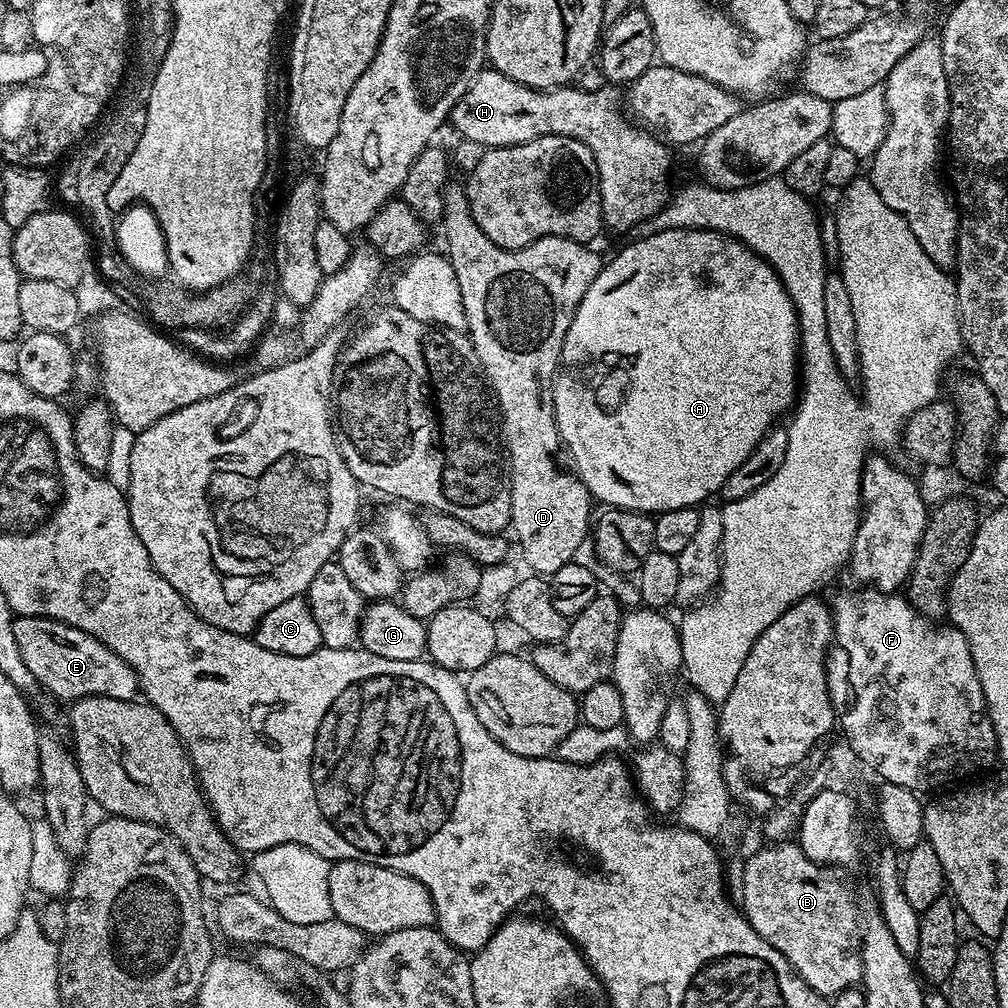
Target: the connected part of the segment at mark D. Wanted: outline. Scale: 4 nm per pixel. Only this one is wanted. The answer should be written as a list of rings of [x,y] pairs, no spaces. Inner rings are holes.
[[[455,182],[449,183],[444,191],[444,218],[442,227],[444,227],[444,244],[448,260],[454,266],[454,274],[458,274],[458,286],[462,289],[462,306],[466,310],[466,322],[468,323],[466,335],[472,341],[474,350],[478,354],[478,362],[484,371],[484,379],[487,380],[489,389],[495,399],[498,409],[499,419],[502,421],[502,448],[506,453],[506,471],[509,475],[508,481],[512,489],[510,490],[510,506],[512,507],[511,531],[516,531],[516,540],[520,543],[520,552],[524,555],[524,560],[529,564],[533,573],[539,574],[545,578],[551,577],[553,572],[562,570],[562,566],[573,563],[574,552],[582,542],[589,539],[590,519],[593,517],[594,501],[592,495],[588,492],[588,487],[580,481],[580,477],[571,471],[559,472],[556,469],[556,460],[552,455],[556,451],[561,451],[562,445],[558,426],[554,418],[554,398],[552,397],[552,381],[556,378],[556,370],[560,366],[560,355],[562,354],[562,342],[566,338],[566,330],[570,330],[570,322],[574,322],[574,314],[586,294],[590,290],[590,282],[598,278],[602,267],[602,259],[598,253],[588,244],[579,244],[576,240],[562,238],[561,236],[544,236],[541,240],[536,240],[524,248],[500,248],[474,222],[474,218],[468,209],[468,198],[463,187],[460,188]]]

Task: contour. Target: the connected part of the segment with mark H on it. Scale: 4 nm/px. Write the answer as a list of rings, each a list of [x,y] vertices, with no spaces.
[[[481,70],[481,72],[473,78],[471,86],[466,90],[466,94],[462,94],[460,101],[453,106],[450,124],[451,127],[456,127],[470,143],[481,144],[479,147],[484,150],[518,146],[522,142],[534,142],[534,138],[542,138],[543,136],[573,136],[575,140],[581,140],[586,146],[590,146],[590,150],[594,154],[594,162],[598,166],[598,174],[600,175],[600,205],[602,206],[602,214],[604,215],[604,228],[608,230],[613,228],[616,232],[631,233],[639,224],[646,222],[654,214],[658,214],[664,209],[664,204],[668,201],[670,195],[670,187],[668,188],[668,171],[672,168],[673,149],[665,144],[660,137],[654,136],[651,132],[637,126],[635,123],[629,122],[626,116],[626,121],[624,121],[623,115],[625,116],[625,113],[622,111],[622,92],[621,89],[616,86],[605,86],[598,89],[597,92],[584,92],[575,86],[537,90],[535,88],[522,86],[518,82],[506,78],[498,71]]]

